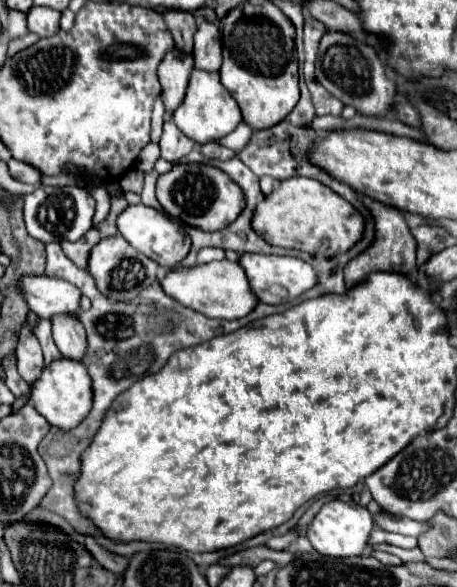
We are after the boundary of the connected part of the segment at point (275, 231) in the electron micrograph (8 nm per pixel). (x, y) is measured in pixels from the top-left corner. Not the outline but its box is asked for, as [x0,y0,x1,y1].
[252,177,366,257]

